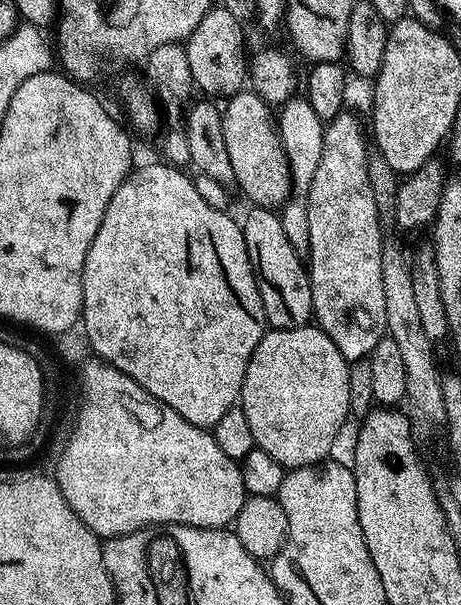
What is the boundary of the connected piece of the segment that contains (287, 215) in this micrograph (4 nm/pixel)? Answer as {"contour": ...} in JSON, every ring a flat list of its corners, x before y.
{"contour":[[293,96,287,103,281,105,276,116,279,138,282,142,283,153,286,154,291,190,281,204,278,215,282,222,282,230,286,233,296,253,302,258,307,257,310,238,309,196,313,186,315,171,322,160,322,142,324,141,325,123,314,108,310,106,307,97]]}

